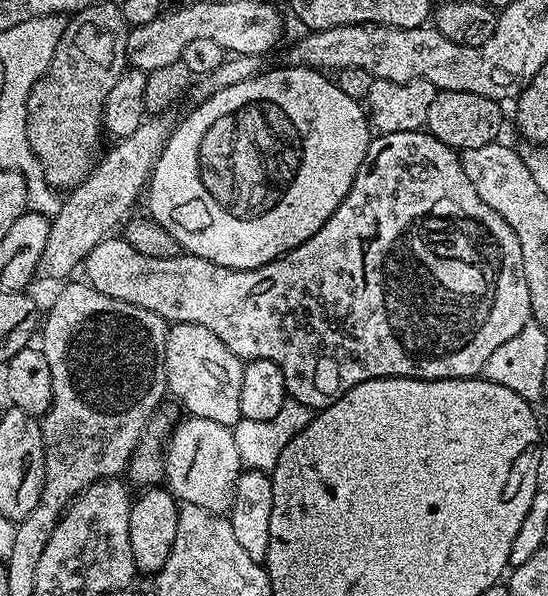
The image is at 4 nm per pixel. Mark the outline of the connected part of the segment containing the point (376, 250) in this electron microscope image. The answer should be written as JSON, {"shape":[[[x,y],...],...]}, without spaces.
{"shape":[[[423,130],[413,132],[393,132],[372,137],[367,145],[365,160],[349,188],[349,192],[341,200],[341,204],[325,220],[325,224],[309,240],[302,242],[280,258],[274,258],[269,264],[257,267],[256,270],[234,270],[221,264],[213,264],[201,256],[193,256],[180,252],[175,258],[158,258],[157,256],[141,256],[137,248],[133,248],[122,236],[108,236],[103,239],[93,252],[83,261],[81,267],[86,281],[97,292],[105,296],[113,296],[117,300],[125,300],[125,304],[137,304],[137,308],[145,308],[149,312],[157,312],[169,324],[188,322],[201,324],[229,348],[238,358],[250,360],[273,360],[277,368],[281,368],[281,376],[285,376],[285,388],[290,401],[300,402],[318,412],[324,406],[333,404],[349,388],[361,384],[365,380],[378,378],[473,378],[483,373],[485,360],[500,344],[505,344],[512,336],[517,336],[525,324],[532,321],[531,297],[529,284],[525,280],[525,268],[521,256],[521,244],[506,222],[481,196],[477,196],[477,188],[469,184],[469,176],[465,176],[460,155],[450,146],[441,144],[432,134]]]}

